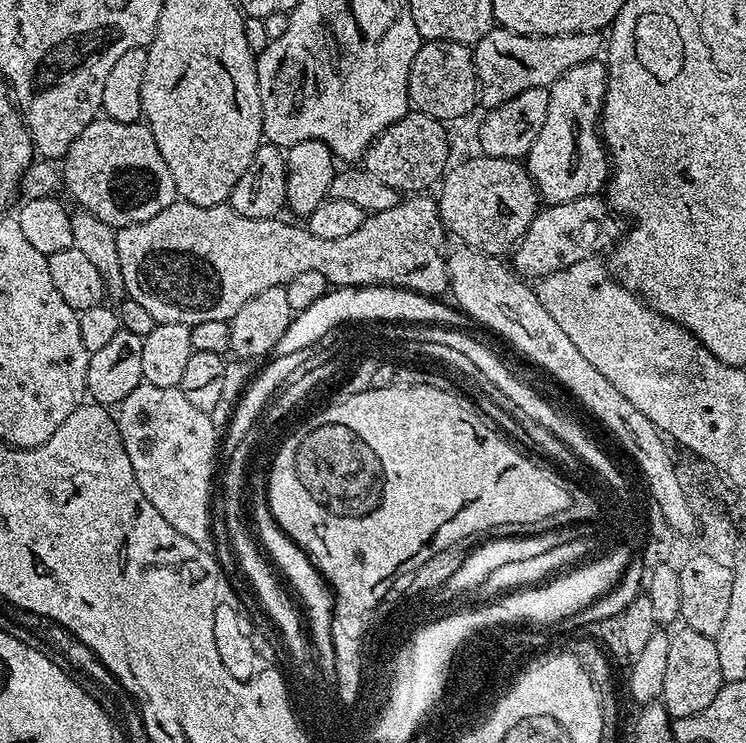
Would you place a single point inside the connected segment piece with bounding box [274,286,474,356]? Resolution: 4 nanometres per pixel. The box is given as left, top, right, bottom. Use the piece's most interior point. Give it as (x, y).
(379, 303)

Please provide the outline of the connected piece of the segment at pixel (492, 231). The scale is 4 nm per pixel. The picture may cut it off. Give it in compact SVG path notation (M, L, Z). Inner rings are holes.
M481 154L451 165L440 181L438 191L438 215L445 233L449 237L457 236L463 247L487 256L500 258L503 252L511 253L538 211L536 187L520 160Z

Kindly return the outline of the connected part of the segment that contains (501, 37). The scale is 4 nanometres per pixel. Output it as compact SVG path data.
M493 26L474 46L478 100L485 109L522 94L522 90L551 89L552 83L566 70L597 59L602 52L600 32L571 32L557 36L519 36L509 28Z

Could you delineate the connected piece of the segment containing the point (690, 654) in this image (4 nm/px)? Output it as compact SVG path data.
M681 627L680 632L672 632L670 650L666 653L666 676L662 682L662 703L669 717L698 714L714 702L721 684L725 683L718 666L718 653L715 639L706 634Z

